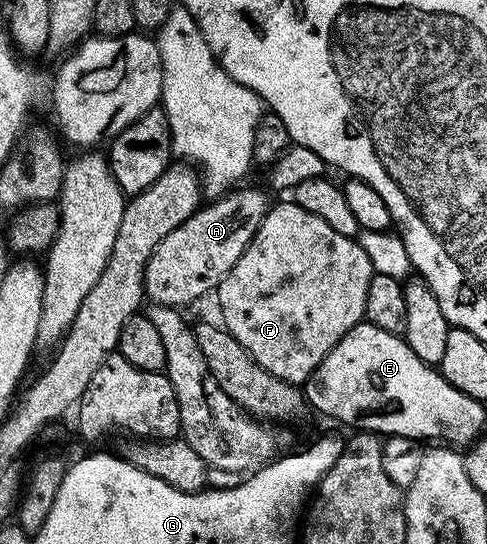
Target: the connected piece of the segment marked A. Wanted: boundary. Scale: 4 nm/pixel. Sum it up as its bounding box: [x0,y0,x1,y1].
[142,187,272,309]

